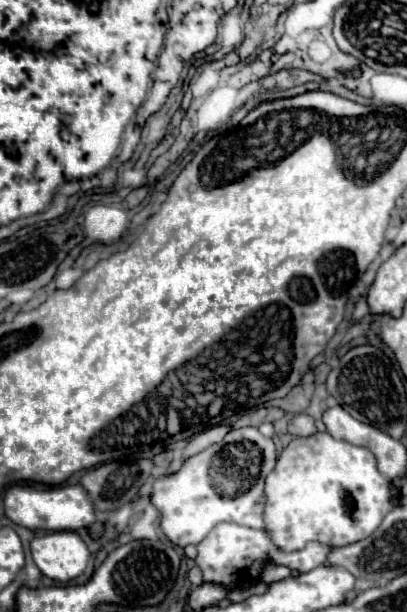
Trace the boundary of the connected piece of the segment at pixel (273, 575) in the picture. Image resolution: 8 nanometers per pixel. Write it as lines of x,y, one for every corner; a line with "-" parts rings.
266,562
266,564
262,566
260,580
262,580
262,582
266,582
266,584
270,584
270,582
276,582
276,580
284,580
288,574
290,574
290,570
288,570
286,566

